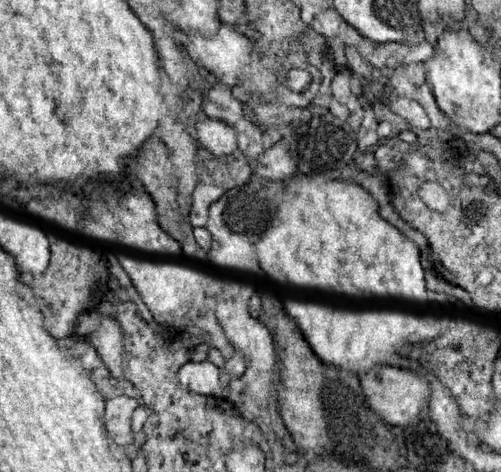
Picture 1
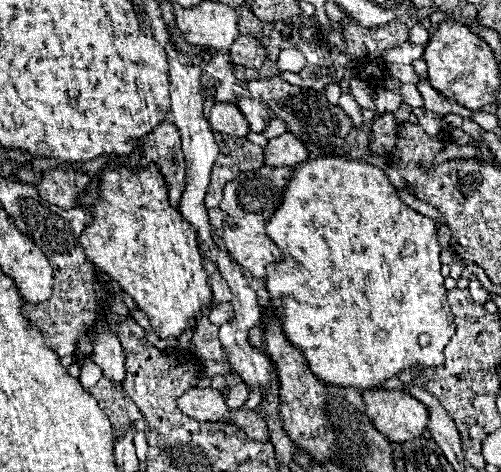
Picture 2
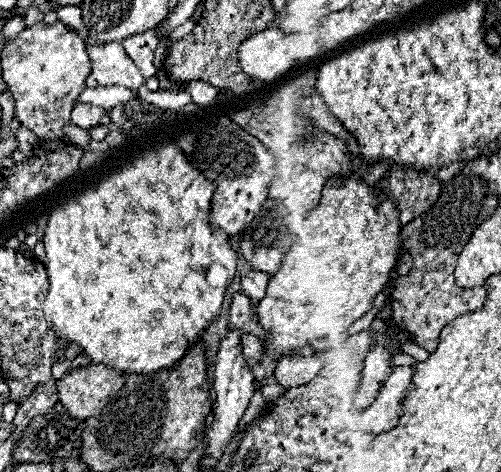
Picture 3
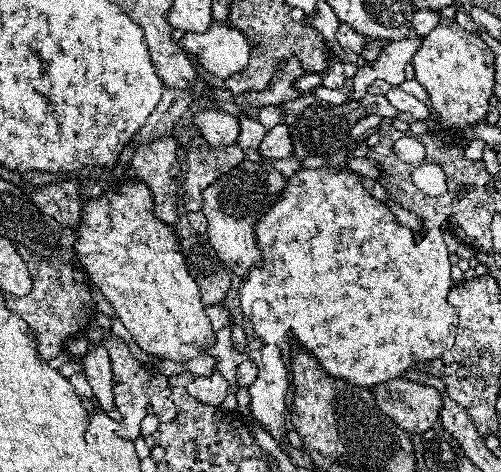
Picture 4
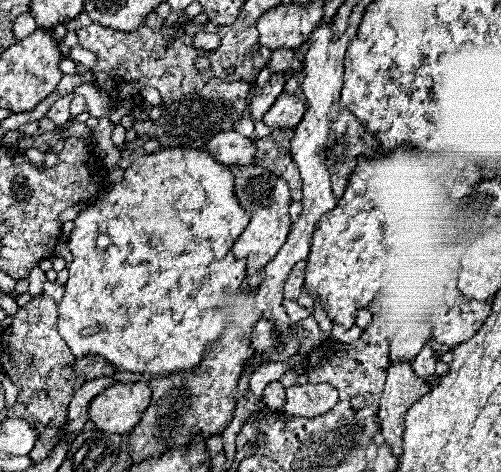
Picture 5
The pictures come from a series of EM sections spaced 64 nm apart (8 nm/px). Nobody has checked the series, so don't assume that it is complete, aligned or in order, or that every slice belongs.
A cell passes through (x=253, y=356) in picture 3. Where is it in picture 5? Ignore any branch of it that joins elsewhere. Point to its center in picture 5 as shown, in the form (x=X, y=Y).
(x=274, y=398)

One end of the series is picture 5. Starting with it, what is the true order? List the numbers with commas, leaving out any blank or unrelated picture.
5, 2, 1, 4, 3

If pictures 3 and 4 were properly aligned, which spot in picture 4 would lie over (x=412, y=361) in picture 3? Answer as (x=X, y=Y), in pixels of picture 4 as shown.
(x=70, y=369)

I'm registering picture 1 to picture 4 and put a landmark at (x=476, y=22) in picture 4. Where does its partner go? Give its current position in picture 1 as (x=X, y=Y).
(x=486, y=25)

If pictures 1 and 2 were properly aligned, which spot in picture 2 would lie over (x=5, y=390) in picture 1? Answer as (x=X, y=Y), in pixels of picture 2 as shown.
(x=13, y=404)

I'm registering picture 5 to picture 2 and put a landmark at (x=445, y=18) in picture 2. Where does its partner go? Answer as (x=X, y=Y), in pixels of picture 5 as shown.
(x=45, y=23)

